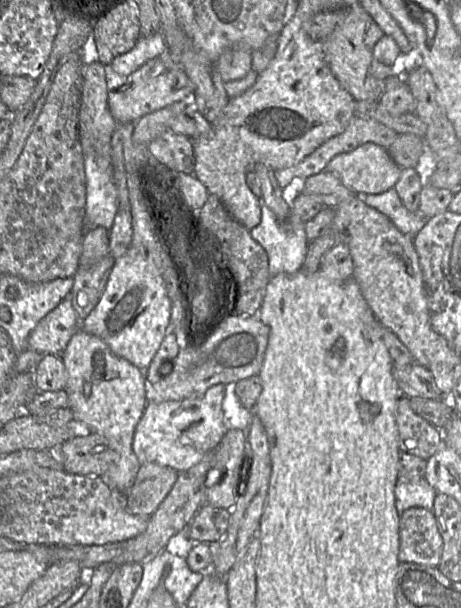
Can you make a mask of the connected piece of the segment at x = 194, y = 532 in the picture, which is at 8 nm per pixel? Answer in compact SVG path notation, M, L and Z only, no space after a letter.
M206 503L183 532L194 543L219 541L227 532L230 514L230 510Z

